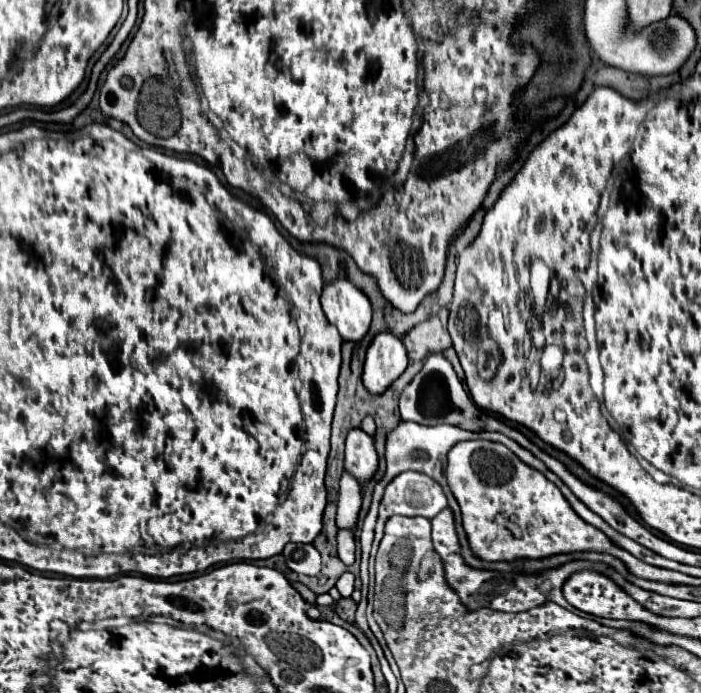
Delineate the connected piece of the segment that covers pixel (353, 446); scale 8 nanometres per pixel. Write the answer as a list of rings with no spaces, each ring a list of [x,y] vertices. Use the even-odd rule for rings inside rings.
[[[352,429],[346,437],[346,471],[350,471],[360,483],[374,477],[378,469],[378,455],[374,439],[362,429]]]

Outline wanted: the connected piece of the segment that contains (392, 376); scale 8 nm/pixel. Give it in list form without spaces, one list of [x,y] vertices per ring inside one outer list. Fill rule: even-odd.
[[[380,333],[374,337],[366,353],[364,363],[364,385],[370,393],[384,393],[406,369],[408,357],[402,341],[390,333]]]

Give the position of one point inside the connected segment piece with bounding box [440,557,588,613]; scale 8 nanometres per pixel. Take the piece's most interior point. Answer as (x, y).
(476, 589)

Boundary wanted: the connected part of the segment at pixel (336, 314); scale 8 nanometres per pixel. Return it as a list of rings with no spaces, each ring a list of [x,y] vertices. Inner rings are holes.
[[[336,279],[324,287],[320,297],[322,311],[344,341],[360,341],[370,327],[370,301],[348,279]]]

